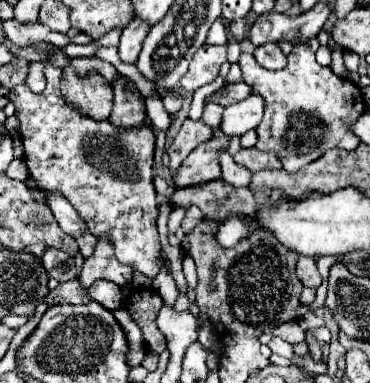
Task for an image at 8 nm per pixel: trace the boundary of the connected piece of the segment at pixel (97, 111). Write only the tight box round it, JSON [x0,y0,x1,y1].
[62,66,112,120]

